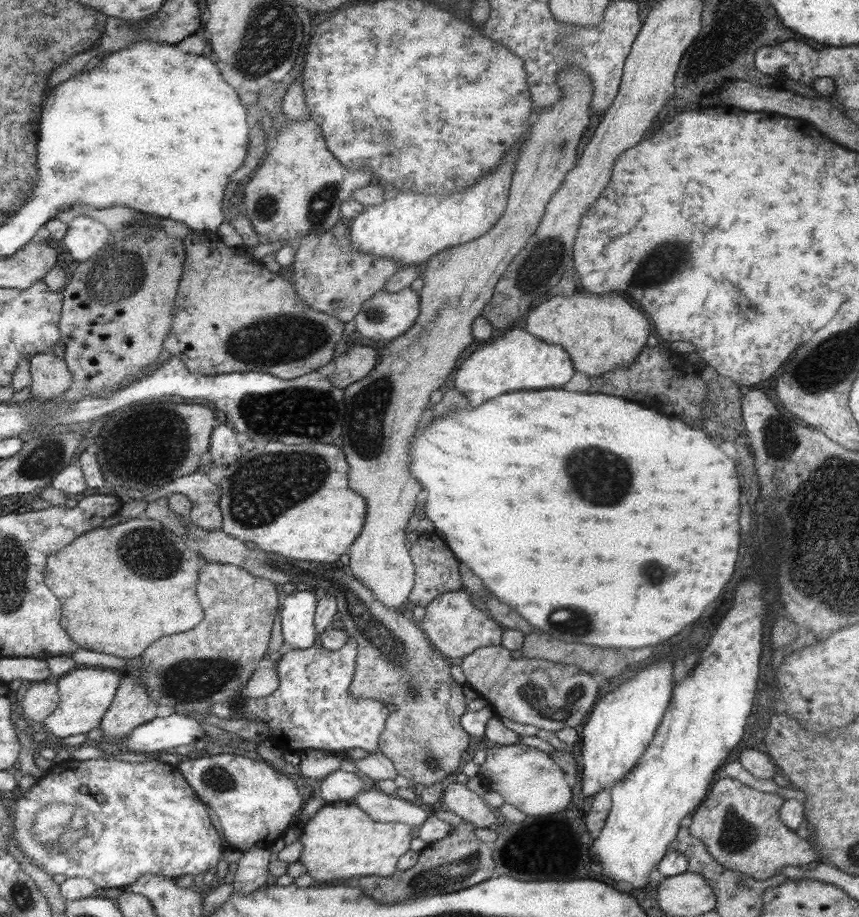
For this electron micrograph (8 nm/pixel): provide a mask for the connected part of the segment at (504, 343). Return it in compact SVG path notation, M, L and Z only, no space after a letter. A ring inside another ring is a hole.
M513 327L492 343L488 341L480 349L474 351L456 371L453 388L462 391L468 404L474 408L484 404L486 400L516 392L516 390L562 389L562 386L574 376L574 366L570 362L568 352L562 346L552 346L543 339L536 338L526 329Z

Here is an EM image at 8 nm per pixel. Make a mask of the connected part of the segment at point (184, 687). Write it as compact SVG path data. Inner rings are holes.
M202 561L198 588L199 602L206 614L200 625L184 634L160 638L148 654L142 654L140 664L136 666L140 676L130 676L142 683L147 688L147 694L160 706L170 706L178 714L195 717L211 712L214 704L234 703L233 698L238 697L253 676L258 660L268 652L274 614L278 608L278 592L272 586L272 580L257 577L231 563Z

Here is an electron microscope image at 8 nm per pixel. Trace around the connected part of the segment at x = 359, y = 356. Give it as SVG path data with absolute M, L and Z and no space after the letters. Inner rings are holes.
M354 345L349 347L334 360L336 369L329 376L336 386L346 388L353 382L362 380L376 366L378 351L366 345Z

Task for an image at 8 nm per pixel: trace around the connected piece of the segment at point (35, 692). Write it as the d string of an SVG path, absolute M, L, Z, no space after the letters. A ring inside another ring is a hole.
M58 681L38 682L26 693L23 700L25 713L35 721L45 723L59 708L61 691Z

